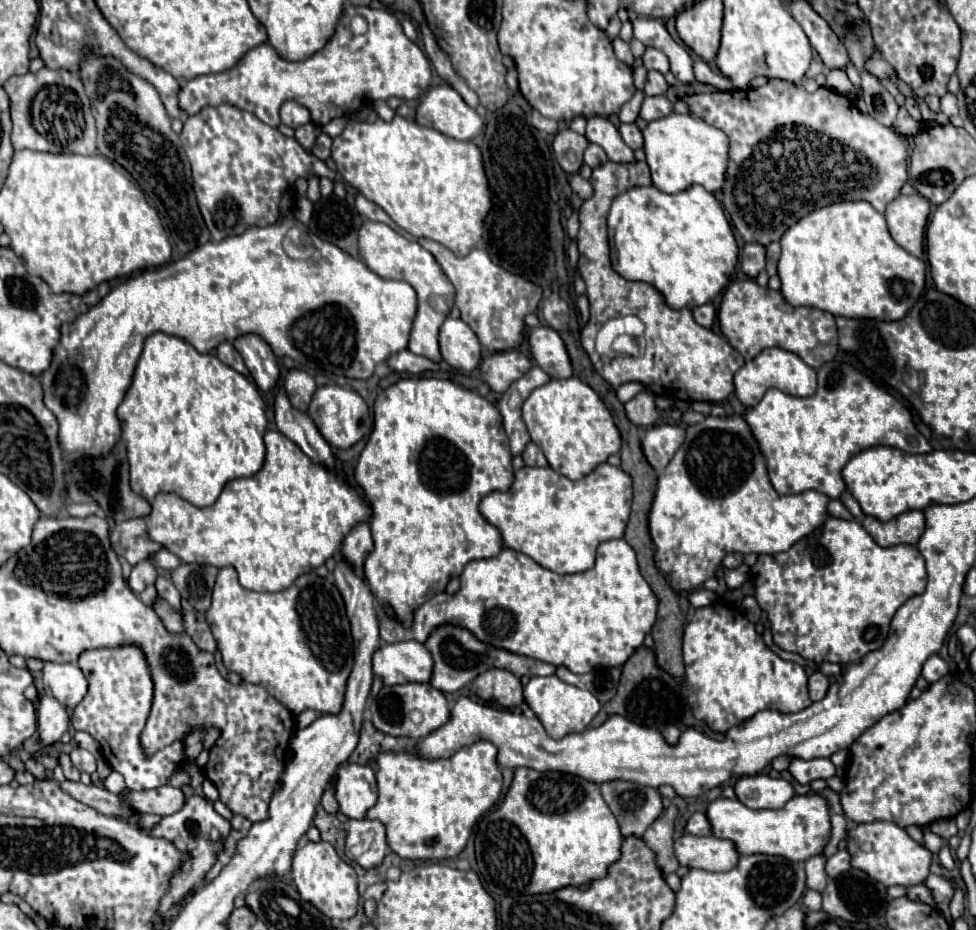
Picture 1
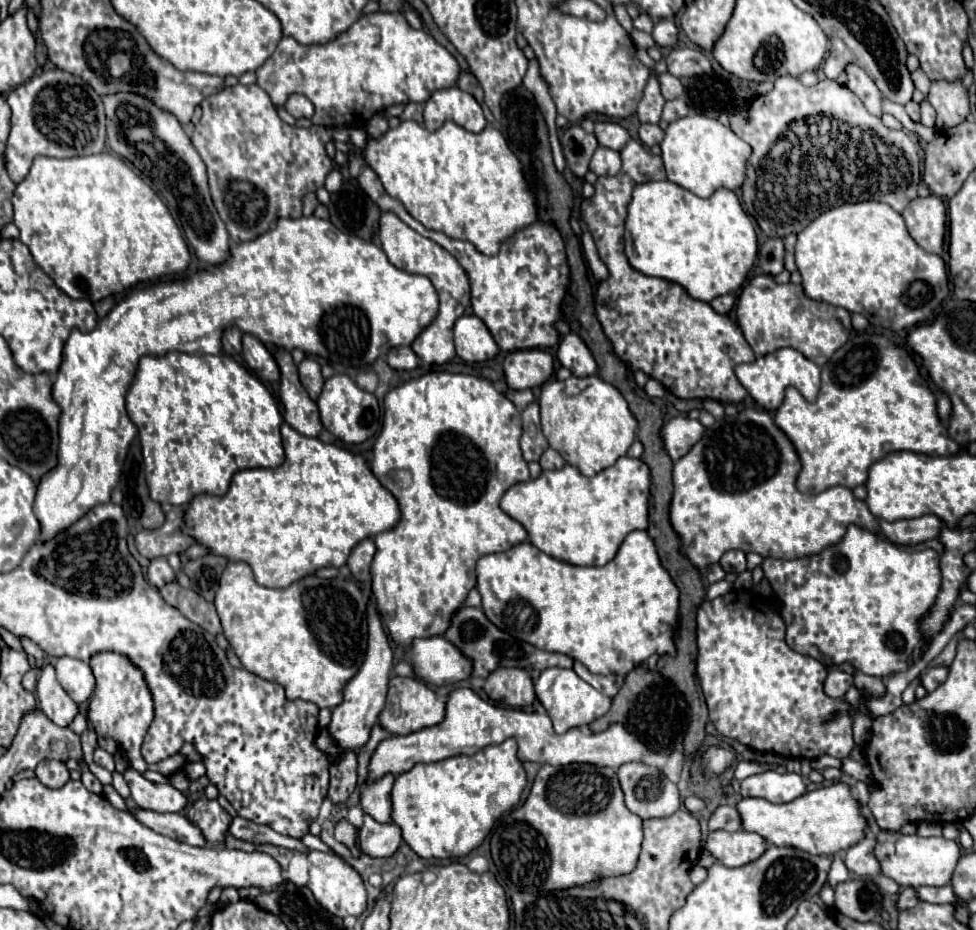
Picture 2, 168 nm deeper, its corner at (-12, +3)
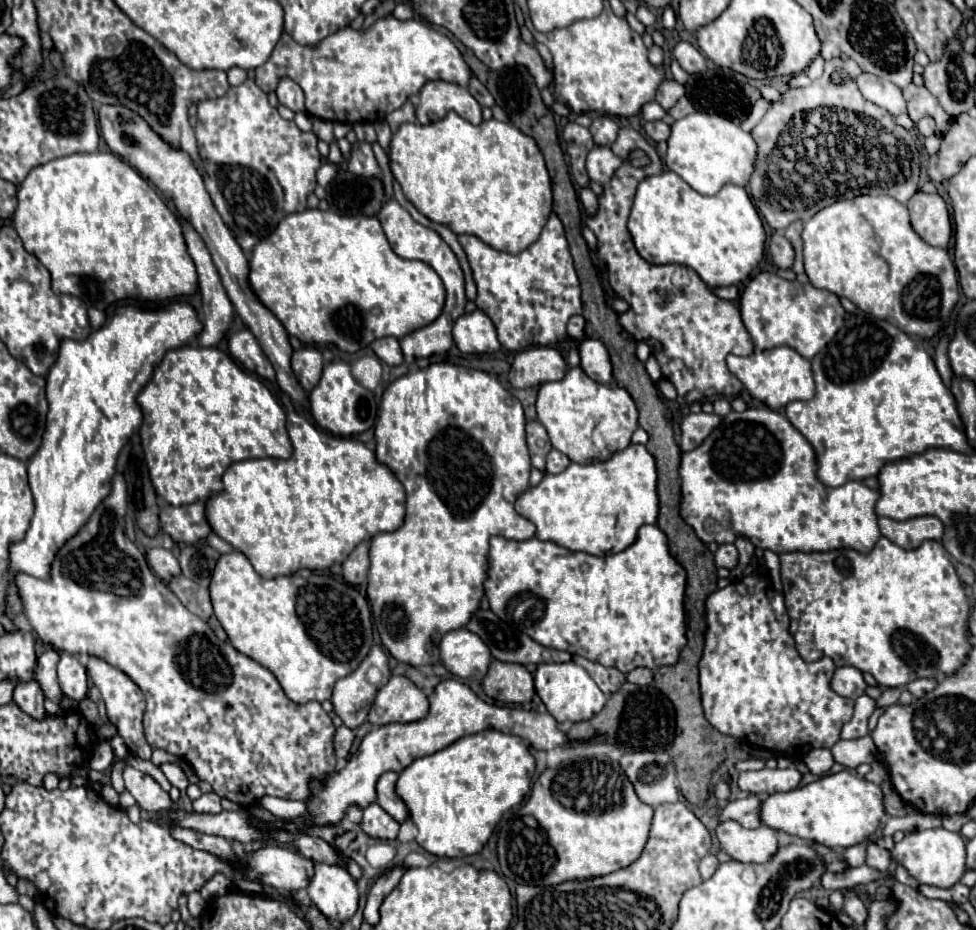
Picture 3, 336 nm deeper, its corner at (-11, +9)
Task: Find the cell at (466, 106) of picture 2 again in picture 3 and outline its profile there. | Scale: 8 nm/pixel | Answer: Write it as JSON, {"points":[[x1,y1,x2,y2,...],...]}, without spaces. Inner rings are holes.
{"points":[[432,80,426,82,418,96,416,106,416,118,420,124,430,124,431,114,434,118,444,118,448,110,458,112,462,118,466,118,472,124,482,122,482,108,476,102,476,98,468,92,468,88,444,82,444,80]]}

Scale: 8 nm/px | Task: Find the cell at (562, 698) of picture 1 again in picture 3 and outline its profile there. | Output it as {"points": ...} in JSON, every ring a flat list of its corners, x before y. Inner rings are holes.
{"points":[[574,662,538,664,538,670,534,672,534,688,536,688,536,694,540,696,540,700,544,702,546,710,556,718,556,722,588,720,588,718,596,716,606,704,606,696,596,686,596,682,590,678,590,674]]}

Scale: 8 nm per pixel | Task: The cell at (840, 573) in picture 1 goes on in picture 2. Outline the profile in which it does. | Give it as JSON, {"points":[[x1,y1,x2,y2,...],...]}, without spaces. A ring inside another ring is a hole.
{"points":[[851,524,841,542,823,548,819,554,797,560,765,558,761,566,773,592,783,602,781,618,787,626,787,644,795,652,833,664,847,662,879,678,907,670,915,660,915,648,919,656,923,636,917,630,917,618,933,606,941,586,939,556,935,550,907,554,893,544,881,544,873,532]]}

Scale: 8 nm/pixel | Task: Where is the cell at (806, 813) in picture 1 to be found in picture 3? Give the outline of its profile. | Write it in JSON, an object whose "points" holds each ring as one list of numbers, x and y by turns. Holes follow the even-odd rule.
{"points":[[848,770,826,774,790,792,772,794,762,802,760,810,762,824,808,842,820,842,834,850,844,850,870,838,884,814,884,794,880,786,862,776,854,776]]}

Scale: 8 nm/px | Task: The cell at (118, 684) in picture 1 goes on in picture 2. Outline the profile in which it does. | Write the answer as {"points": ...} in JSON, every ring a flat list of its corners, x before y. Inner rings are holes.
{"points":[[117,652,95,654,91,658,91,670,97,678,97,684,95,684,91,702,89,702,89,710,87,710,87,718,93,726,93,730,99,736,113,738,121,746,131,768,139,770,141,774,147,768,153,768,153,770,161,772,163,776,171,776,173,772,181,770,187,762,183,754,175,754,169,760,163,760,155,766,147,766,143,756,141,756,143,738,145,738,145,734,153,722,153,696,149,692,149,686,145,684,145,674,125,654,117,654]]}

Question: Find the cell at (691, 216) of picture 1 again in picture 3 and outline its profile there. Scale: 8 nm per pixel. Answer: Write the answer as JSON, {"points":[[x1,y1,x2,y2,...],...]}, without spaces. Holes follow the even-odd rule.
{"points":[[662,172,658,176,648,176,638,184,634,206,628,220,628,230,632,234,638,254,650,264,682,264,698,272,698,276,710,286,730,286,744,282,750,272,758,266,764,256,766,232,758,210,754,208,750,196,742,186,726,184,714,196,702,196,692,190,676,172]]}

